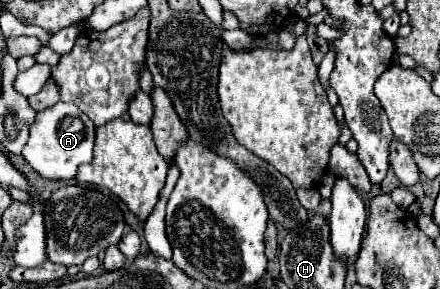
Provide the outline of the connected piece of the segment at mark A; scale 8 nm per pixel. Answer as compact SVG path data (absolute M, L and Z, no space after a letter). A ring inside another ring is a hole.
M59 101L45 111L39 111L33 125L27 145L23 147L23 157L27 163L47 179L75 179L77 167L93 159L93 141L95 125L93 121L73 103Z

